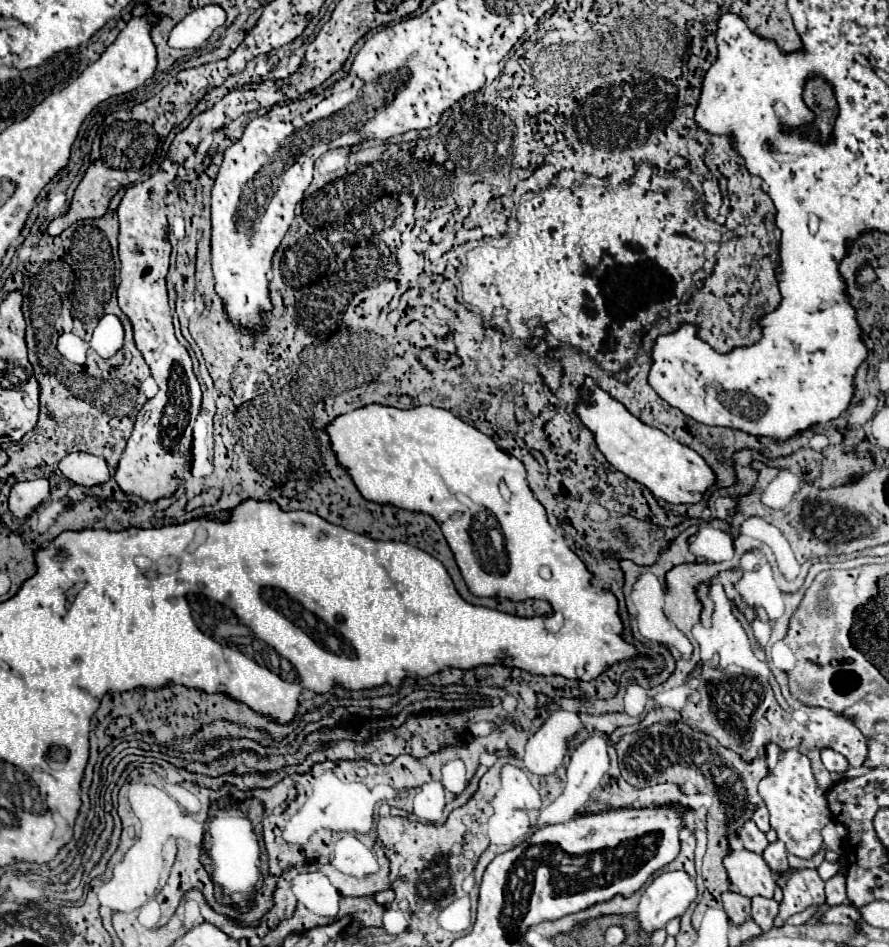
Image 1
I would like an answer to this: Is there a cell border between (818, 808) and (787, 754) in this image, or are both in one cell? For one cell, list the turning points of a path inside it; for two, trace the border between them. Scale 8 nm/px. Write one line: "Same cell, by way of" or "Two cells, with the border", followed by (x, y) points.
Same cell, by way of (784, 800)

